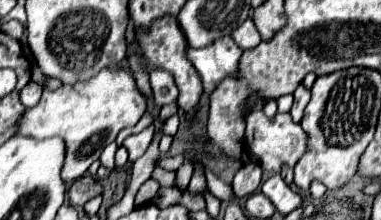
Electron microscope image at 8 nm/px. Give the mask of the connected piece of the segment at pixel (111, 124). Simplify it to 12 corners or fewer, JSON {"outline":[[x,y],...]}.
{"outline":[[126,69],[50,91],[16,135],[62,137],[62,179],[82,177],[146,111]]}

